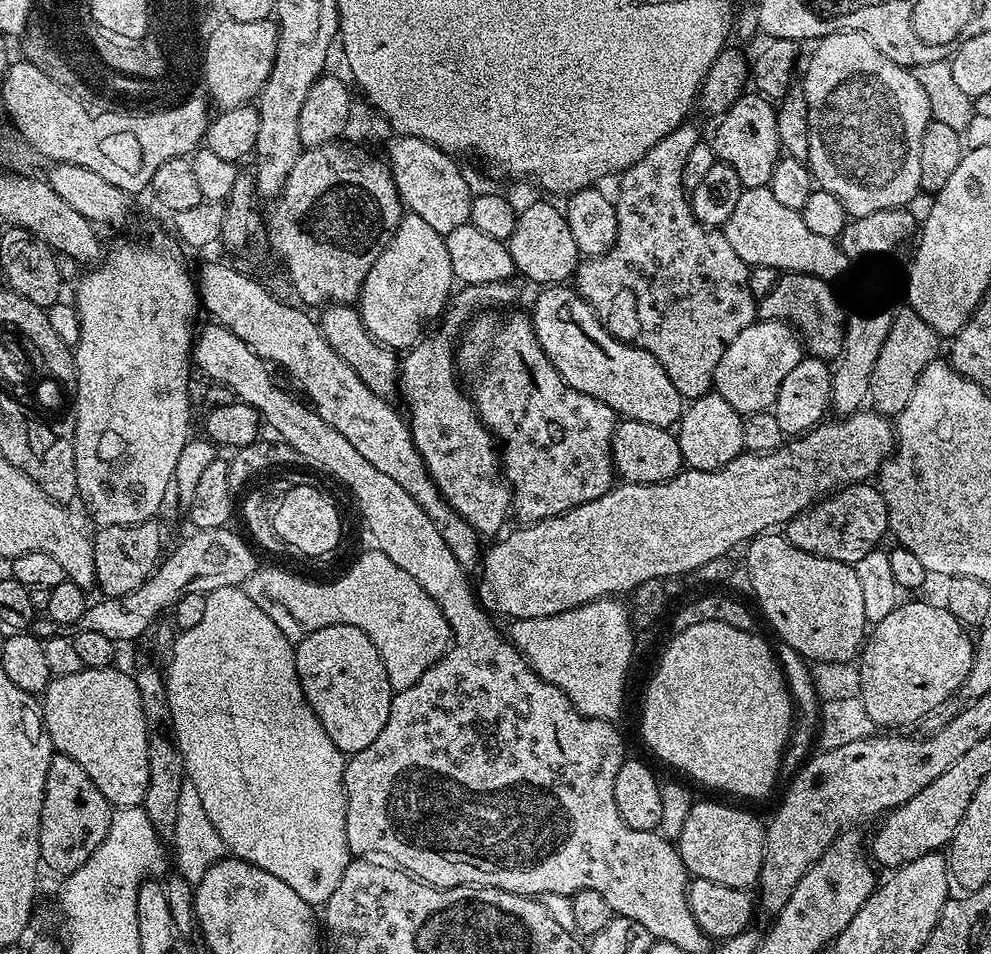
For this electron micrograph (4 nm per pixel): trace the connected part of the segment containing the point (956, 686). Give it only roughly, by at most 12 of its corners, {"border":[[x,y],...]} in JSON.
{"border":[[900,602],[858,656],[874,724],[953,699],[973,637],[947,607]]}

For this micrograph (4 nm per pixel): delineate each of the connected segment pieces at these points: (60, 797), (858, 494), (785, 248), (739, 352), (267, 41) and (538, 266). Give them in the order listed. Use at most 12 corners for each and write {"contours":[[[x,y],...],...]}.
{"contours":[[[74,758],[46,770],[40,858],[70,875],[106,838],[113,805]],[[868,482],[841,487],[786,525],[798,550],[855,565],[889,535]],[[771,187],[745,188],[722,231],[738,258],[833,286],[854,261]],[[757,319],[726,346],[714,390],[767,412],[806,349],[791,324]],[[275,19],[221,24],[204,40],[217,109],[259,97],[276,61]],[[540,200],[506,242],[516,272],[560,286],[578,263],[567,215]]]}

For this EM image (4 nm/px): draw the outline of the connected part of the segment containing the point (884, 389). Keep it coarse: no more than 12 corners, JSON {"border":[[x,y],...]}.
{"border":[[901,307],[870,374],[870,404],[895,418],[941,337]]}

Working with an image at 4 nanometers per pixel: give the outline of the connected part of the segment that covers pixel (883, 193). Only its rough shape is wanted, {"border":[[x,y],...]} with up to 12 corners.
{"border":[[862,32],[802,89],[812,179],[849,217],[921,191],[926,90]]}

